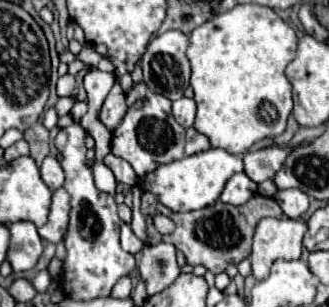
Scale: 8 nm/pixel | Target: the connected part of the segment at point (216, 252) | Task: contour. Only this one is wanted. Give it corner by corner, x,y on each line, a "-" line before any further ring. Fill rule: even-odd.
142,193
142,207
140,209
142,209
142,215
146,217
146,229
148,229
148,237
150,237
152,245
158,241
168,241
178,251
182,251
186,255
188,265
204,265
214,275
226,271
226,267
230,263
240,263
242,259
246,259
250,255
254,227
258,225
258,221
262,217
280,217
282,215
278,201
274,197
266,197
260,193
256,193
248,203
240,205
240,207
222,203
218,199
216,203
208,205
200,211
190,211
190,213
174,213
168,207
164,207
162,203
158,203
158,199
152,193
-
152,213
168,215
176,223
174,233
172,235
156,233
156,229
152,225

